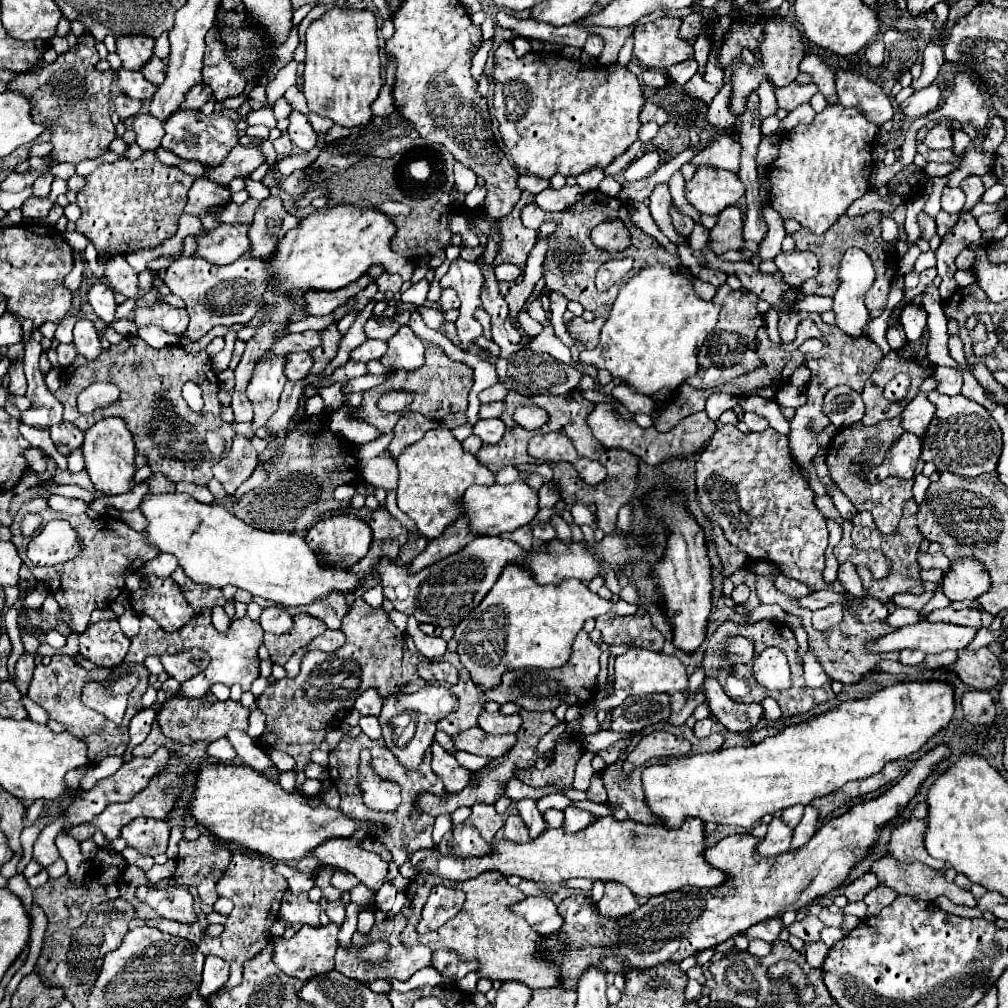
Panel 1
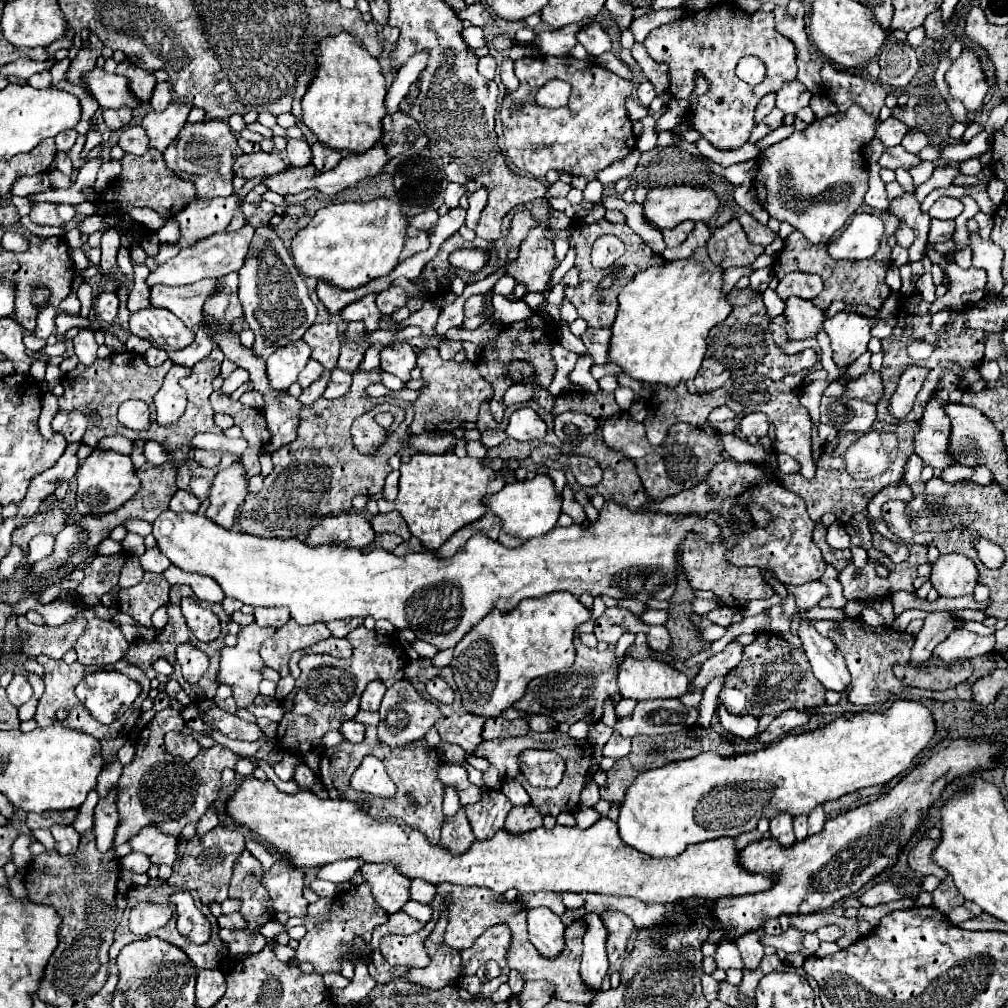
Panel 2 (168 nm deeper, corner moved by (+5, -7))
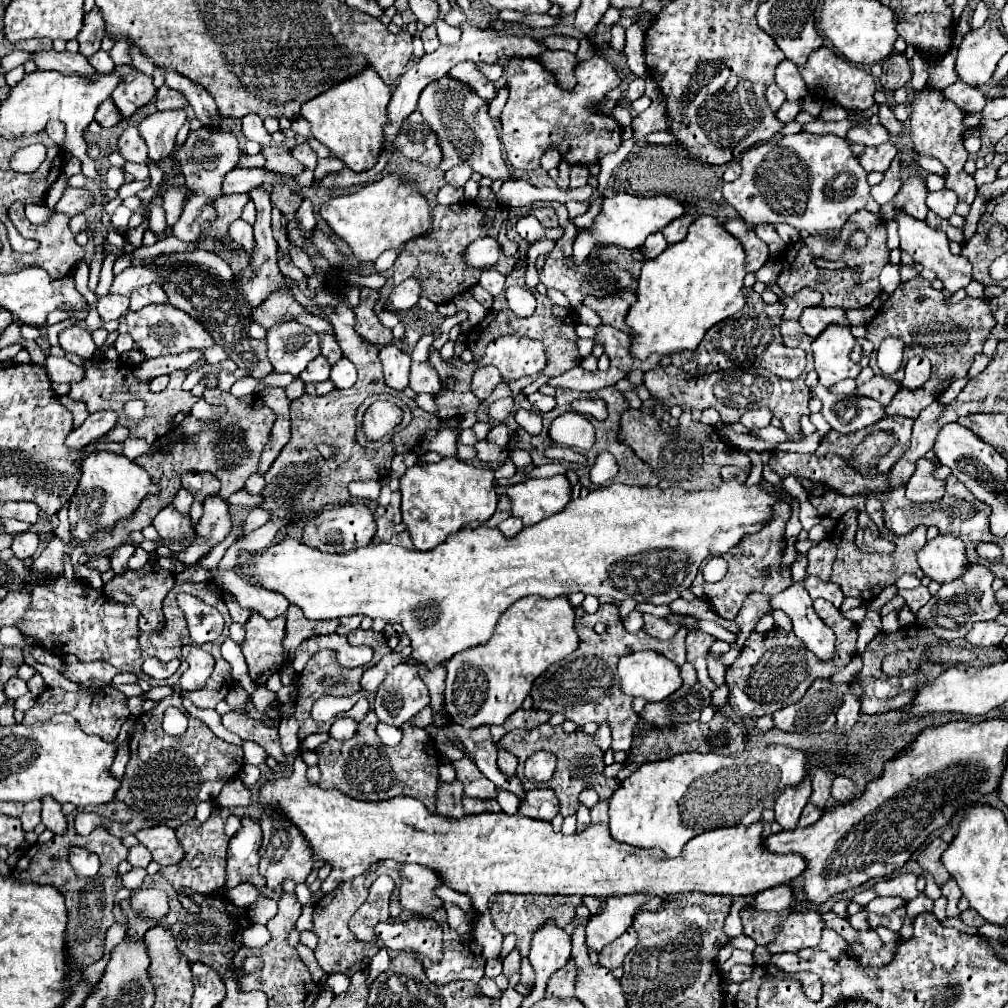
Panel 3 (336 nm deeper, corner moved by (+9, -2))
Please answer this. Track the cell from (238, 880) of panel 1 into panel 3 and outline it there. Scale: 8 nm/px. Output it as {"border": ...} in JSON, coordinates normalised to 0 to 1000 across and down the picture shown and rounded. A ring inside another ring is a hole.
{"border":[[[247,811],[239,813],[239,824],[229,832],[225,842],[225,876],[223,880],[235,880],[237,876],[251,876],[257,884],[263,882],[263,874],[255,864],[257,838],[261,834],[259,820]]]}

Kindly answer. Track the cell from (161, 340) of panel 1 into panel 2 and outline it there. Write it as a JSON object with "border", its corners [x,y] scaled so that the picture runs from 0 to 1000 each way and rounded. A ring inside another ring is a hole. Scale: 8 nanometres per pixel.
{"border":[[[128,333],[126,335],[126,339],[124,339],[124,343],[126,343],[126,347],[128,349],[134,349],[134,351],[144,351],[144,347],[150,343],[146,337],[142,337],[142,335],[136,335],[136,333]]]}

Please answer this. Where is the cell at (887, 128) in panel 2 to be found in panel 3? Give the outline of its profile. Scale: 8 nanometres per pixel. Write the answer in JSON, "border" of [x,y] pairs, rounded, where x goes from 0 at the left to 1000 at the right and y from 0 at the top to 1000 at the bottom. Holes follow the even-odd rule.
{"border":[[[862,124],[862,126],[844,126],[840,132],[842,140],[850,140],[856,144],[876,144],[882,140],[882,132],[880,128],[876,128],[876,124]]]}

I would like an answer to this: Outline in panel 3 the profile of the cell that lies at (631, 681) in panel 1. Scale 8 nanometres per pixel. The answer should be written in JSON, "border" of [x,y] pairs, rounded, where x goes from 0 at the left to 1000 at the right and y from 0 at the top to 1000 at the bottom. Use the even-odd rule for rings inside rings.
{"border":[[[630,646],[626,650],[616,652],[612,658],[612,670],[620,689],[638,691],[642,695],[658,695],[660,691],[664,691],[668,686],[676,682],[674,662],[662,652],[654,650],[652,646]]]}

